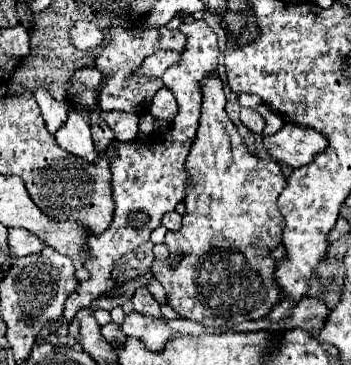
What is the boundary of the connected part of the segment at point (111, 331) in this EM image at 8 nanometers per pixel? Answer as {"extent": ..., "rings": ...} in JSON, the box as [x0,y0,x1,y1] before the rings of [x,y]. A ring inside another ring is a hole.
{"extent":[101,323,127,347],"rings":[[[107,323],[101,331],[103,331],[103,337],[105,337],[113,347],[121,347],[121,345],[127,341],[127,337],[123,335],[123,331],[121,331],[119,325],[115,325],[115,323]]]}

